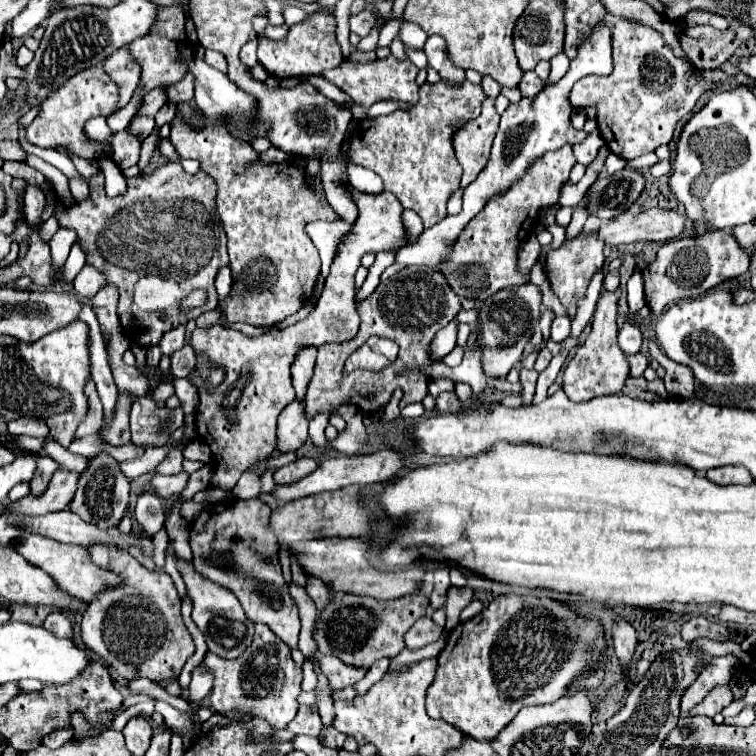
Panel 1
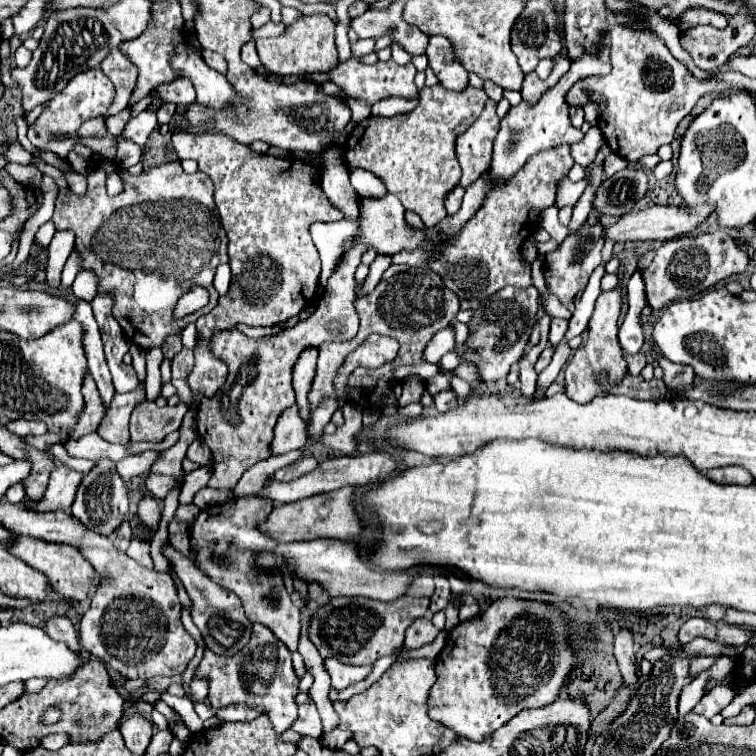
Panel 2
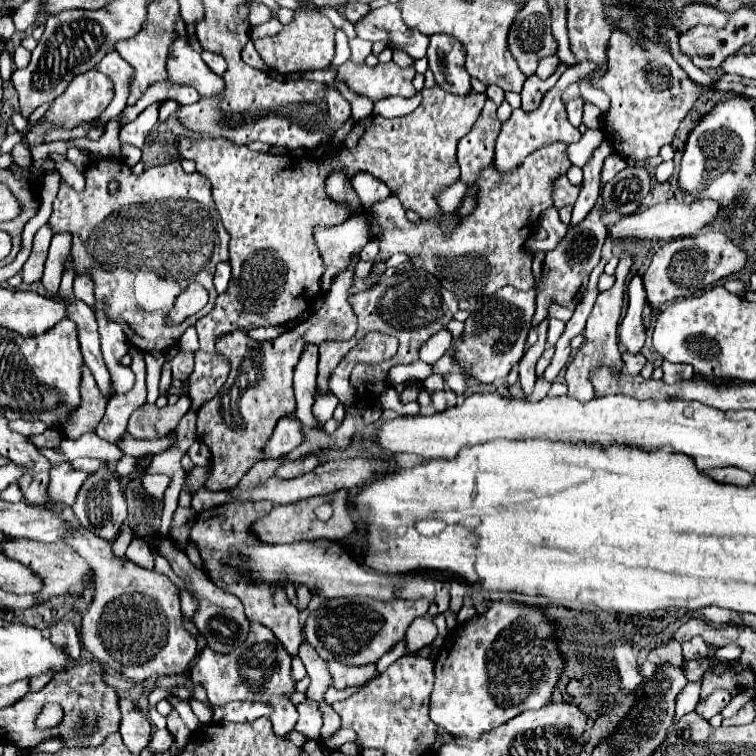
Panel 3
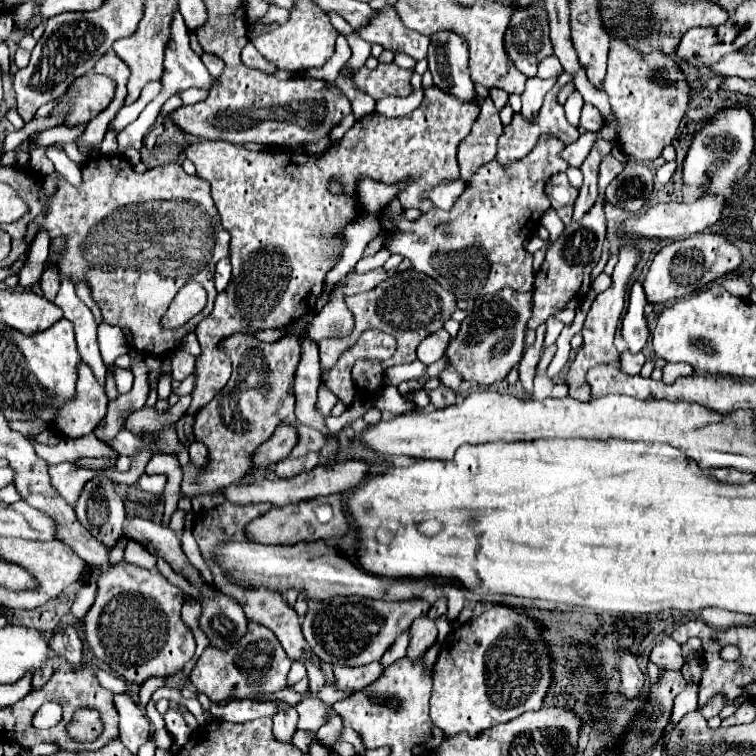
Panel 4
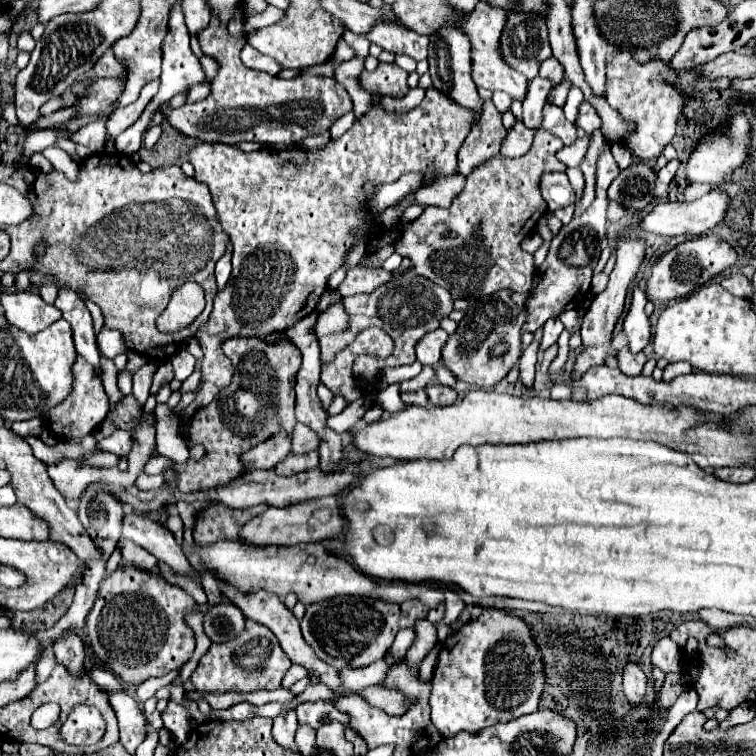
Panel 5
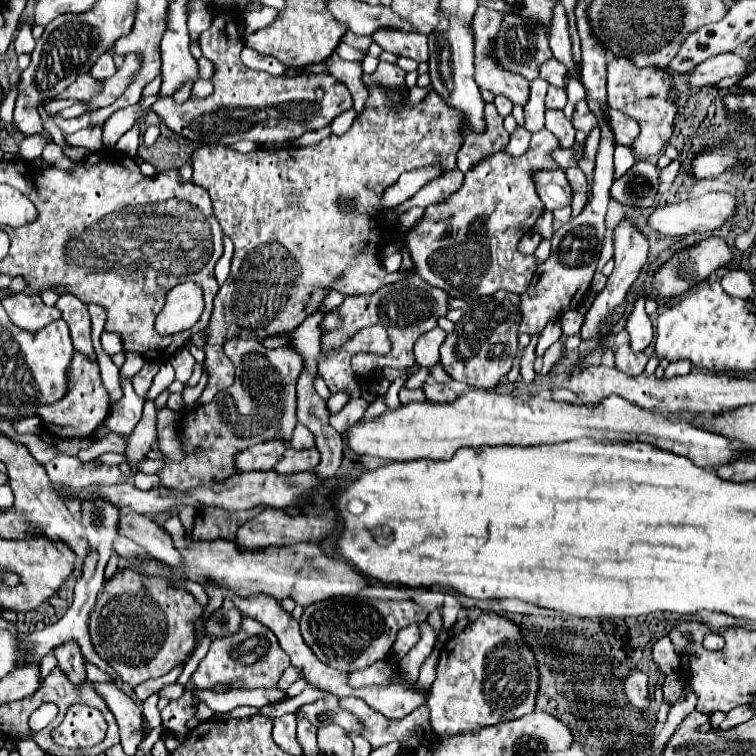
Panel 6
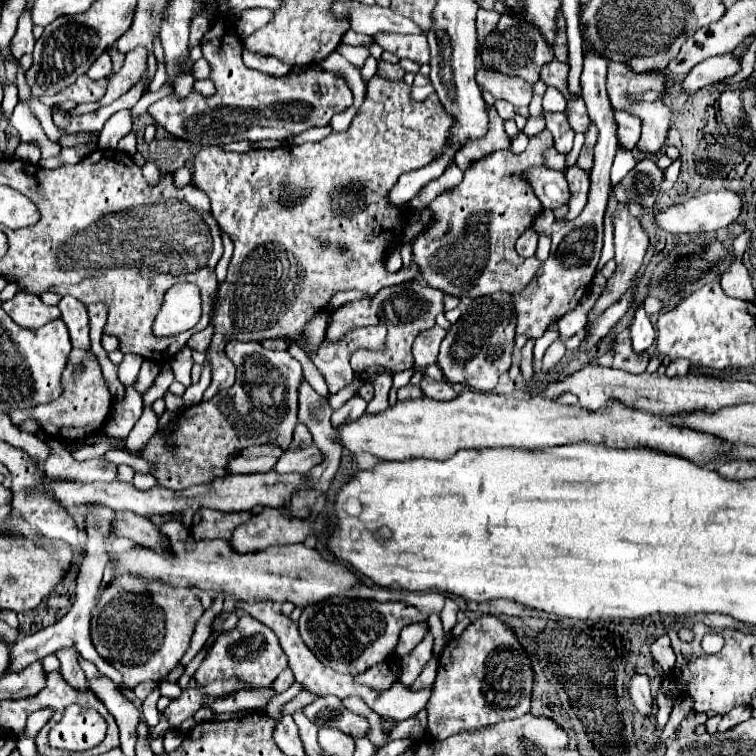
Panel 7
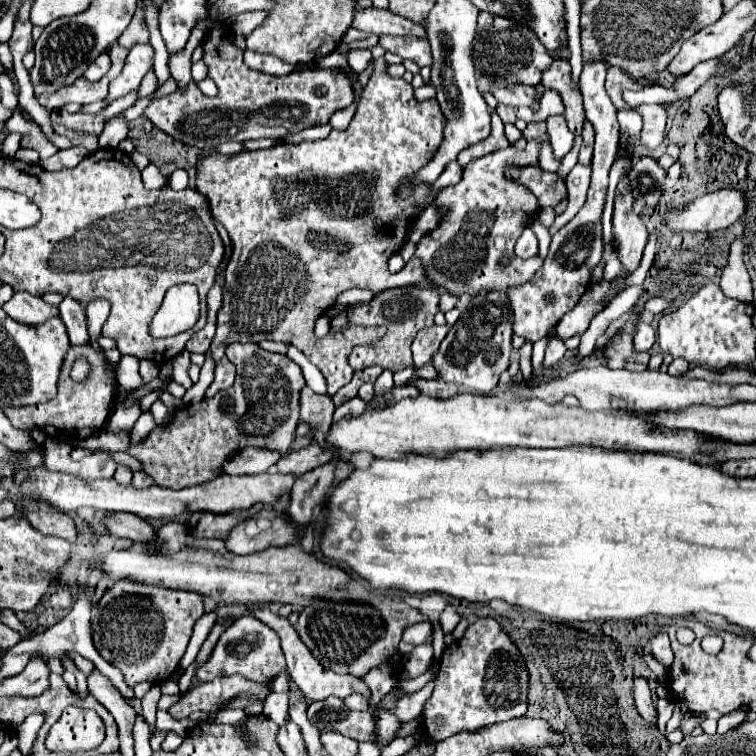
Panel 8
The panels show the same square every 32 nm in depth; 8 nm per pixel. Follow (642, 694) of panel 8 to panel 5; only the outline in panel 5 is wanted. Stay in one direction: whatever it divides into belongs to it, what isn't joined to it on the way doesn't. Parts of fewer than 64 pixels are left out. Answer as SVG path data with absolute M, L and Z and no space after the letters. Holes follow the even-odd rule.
M626 660L624 672L622 672L622 682L624 682L624 694L630 702L642 702L644 690L646 690L646 674L638 668L634 660Z

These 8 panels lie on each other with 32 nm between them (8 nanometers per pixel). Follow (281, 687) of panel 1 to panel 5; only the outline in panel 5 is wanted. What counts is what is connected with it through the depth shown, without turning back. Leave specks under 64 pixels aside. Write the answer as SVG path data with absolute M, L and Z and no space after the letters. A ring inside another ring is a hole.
M246 620L246 630L228 644L212 644L208 652L200 658L198 668L192 672L190 680L196 690L210 694L238 692L248 694L256 690L278 690L286 670L292 666L284 650L280 648L276 636L262 624ZM294 710L282 712L280 716L274 718L274 740L276 740L280 746L286 746L286 748L294 748L294 750L298 750L296 744L294 744L296 728L298 728L296 712L294 712Z

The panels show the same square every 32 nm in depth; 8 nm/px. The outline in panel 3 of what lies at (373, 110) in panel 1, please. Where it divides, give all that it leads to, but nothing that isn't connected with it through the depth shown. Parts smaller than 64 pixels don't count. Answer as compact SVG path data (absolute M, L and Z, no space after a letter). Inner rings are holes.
M420 92L412 98L391 96L374 103L373 115L385 118L402 117L412 113L420 105Z

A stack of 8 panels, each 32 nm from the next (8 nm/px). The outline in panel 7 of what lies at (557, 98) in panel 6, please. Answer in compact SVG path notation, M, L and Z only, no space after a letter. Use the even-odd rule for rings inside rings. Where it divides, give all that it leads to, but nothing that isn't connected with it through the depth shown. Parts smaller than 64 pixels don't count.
M548 86L544 94L544 114L546 112L564 112L564 94L554 86Z

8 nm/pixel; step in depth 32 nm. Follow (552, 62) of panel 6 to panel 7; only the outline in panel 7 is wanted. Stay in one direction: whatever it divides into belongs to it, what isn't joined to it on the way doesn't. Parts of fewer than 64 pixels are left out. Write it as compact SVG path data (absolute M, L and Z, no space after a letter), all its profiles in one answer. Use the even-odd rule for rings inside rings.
M554 58L550 63L544 65L540 72L541 80L544 80L548 86L562 88L562 92L564 92L566 98L570 100L566 78L568 78L568 64L563 64L563 62L556 60L556 58Z

